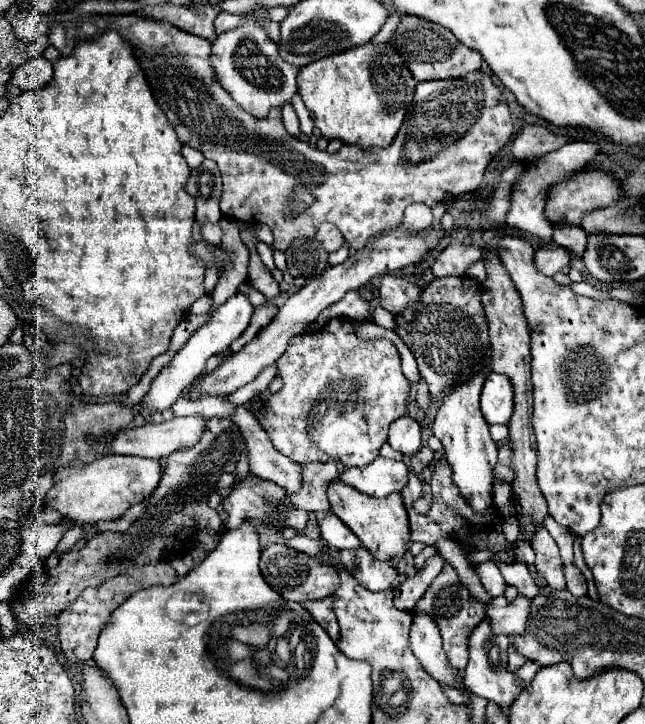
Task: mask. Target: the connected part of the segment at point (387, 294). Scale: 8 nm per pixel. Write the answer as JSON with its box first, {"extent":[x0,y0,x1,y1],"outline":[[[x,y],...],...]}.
{"extent":[378,275,422,317],"outline":[[[384,275],[378,283],[380,307],[392,313],[394,317],[402,315],[410,305],[418,303],[422,297],[422,289],[418,289],[412,281],[402,275]]]}

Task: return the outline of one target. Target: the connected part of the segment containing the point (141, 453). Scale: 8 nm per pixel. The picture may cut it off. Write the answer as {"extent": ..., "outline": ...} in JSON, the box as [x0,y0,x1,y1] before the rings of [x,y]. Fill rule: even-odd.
{"extent":[110,415,206,459],"outline":[[[192,415],[192,417],[174,417],[170,421],[162,421],[162,423],[144,423],[142,427],[134,427],[128,431],[120,431],[112,443],[110,449],[112,453],[118,455],[136,455],[136,457],[148,457],[148,459],[160,459],[160,457],[168,457],[174,451],[180,449],[190,449],[194,447],[206,427],[206,417],[204,415]]]}

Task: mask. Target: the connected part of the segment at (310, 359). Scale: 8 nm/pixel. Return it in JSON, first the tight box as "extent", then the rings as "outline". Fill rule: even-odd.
{"extent":[264,317,410,467],"outline":[[[332,317],[324,329],[316,331],[316,333],[300,333],[296,337],[292,337],[288,341],[288,347],[284,351],[284,355],[278,359],[278,377],[284,381],[284,387],[270,395],[268,399],[268,415],[264,419],[264,429],[272,441],[272,445],[284,453],[286,457],[290,457],[292,461],[298,461],[298,463],[312,463],[312,461],[330,461],[330,459],[342,459],[346,467],[364,467],[368,463],[372,463],[378,453],[380,453],[380,447],[382,443],[386,443],[388,439],[388,427],[394,419],[402,417],[402,415],[408,415],[408,393],[410,393],[410,385],[408,385],[408,379],[404,377],[402,369],[400,369],[400,355],[396,351],[396,347],[388,341],[388,339],[374,339],[374,341],[362,341],[356,337],[354,333],[354,327],[348,319],[340,319],[340,317]]]}

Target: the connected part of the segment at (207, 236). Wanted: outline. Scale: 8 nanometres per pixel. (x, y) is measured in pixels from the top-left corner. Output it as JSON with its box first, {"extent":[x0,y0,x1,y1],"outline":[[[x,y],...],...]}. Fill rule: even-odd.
{"extent":[201,225,223,245],"outline":[[[204,225],[201,234],[207,242],[218,245],[222,241],[223,232],[220,225]]]}

